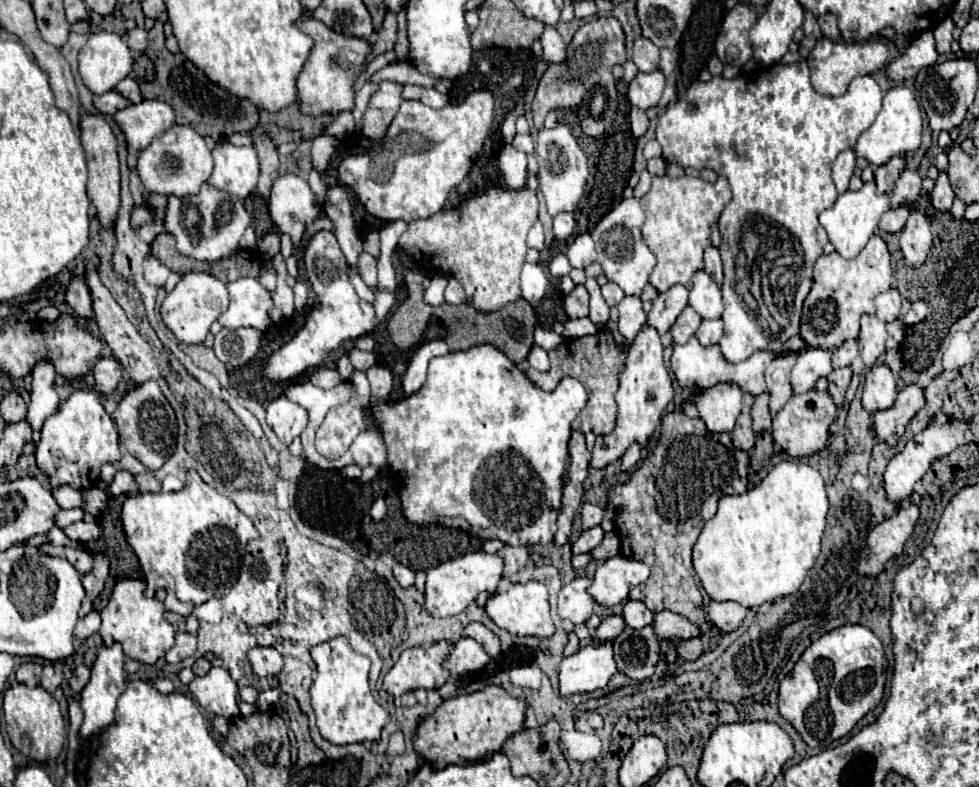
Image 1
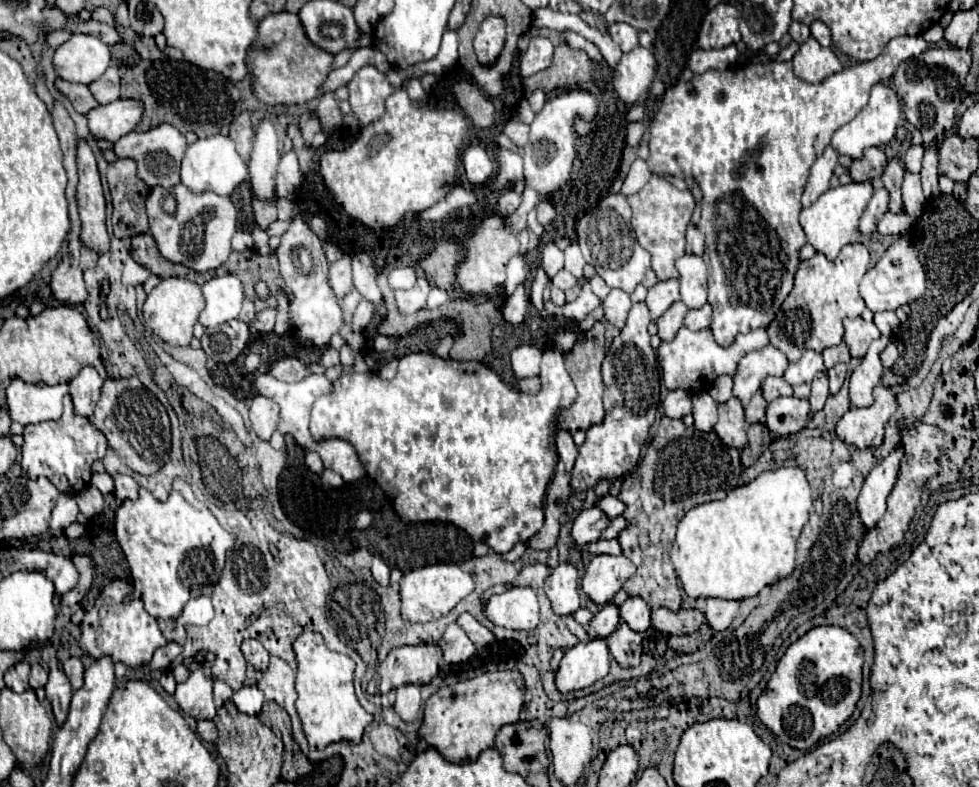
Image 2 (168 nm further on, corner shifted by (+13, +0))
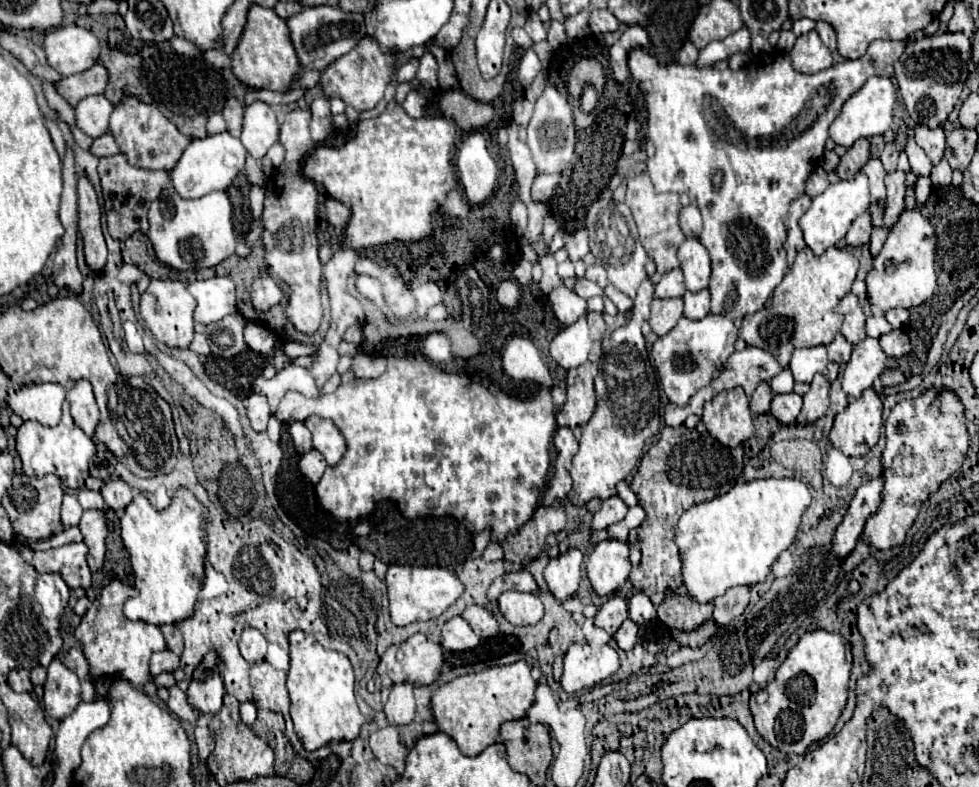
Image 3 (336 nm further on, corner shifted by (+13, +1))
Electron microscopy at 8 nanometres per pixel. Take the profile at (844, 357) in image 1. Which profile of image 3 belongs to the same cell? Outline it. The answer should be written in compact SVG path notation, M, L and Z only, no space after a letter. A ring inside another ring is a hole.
M838 334L830 344L828 344L828 358L830 362L836 362L836 364L846 364L850 360L850 354L852 354L852 344L846 342L846 338L842 334Z

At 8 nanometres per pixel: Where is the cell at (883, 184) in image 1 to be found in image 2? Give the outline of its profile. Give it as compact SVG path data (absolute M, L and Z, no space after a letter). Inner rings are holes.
M874 147L874 149L866 149L866 153L860 159L854 159L848 173L856 183L872 181L882 175L884 165L886 165L886 155L878 147Z

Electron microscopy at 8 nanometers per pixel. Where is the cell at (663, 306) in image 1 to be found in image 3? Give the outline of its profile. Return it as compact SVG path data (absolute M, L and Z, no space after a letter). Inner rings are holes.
M676 268L674 272L668 272L660 278L660 282L654 288L654 298L682 298L686 292L682 270Z

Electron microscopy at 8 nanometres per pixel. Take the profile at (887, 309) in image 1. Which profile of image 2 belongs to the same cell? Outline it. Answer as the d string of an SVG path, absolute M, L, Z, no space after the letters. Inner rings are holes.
M898 237L886 253L878 259L878 263L866 273L860 283L860 295L870 311L896 311L900 305L920 299L926 293L926 273L918 259L918 251L910 239Z

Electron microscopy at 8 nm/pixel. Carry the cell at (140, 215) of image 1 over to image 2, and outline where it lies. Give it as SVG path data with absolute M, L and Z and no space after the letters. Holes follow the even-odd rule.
M118 159L110 163L108 167L108 185L112 193L112 225L114 225L114 237L126 239L126 237L136 237L140 233L148 231L148 217L146 217L146 197L150 193L150 187L138 179L136 175L136 161L134 159Z

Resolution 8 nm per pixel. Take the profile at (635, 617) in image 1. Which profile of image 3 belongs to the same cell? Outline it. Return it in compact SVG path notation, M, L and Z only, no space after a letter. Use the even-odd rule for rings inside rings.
M638 592L628 602L628 614L630 614L630 620L640 626L640 624L650 622L650 620L656 618L656 608L654 608L654 604L650 602L650 598L646 594Z

